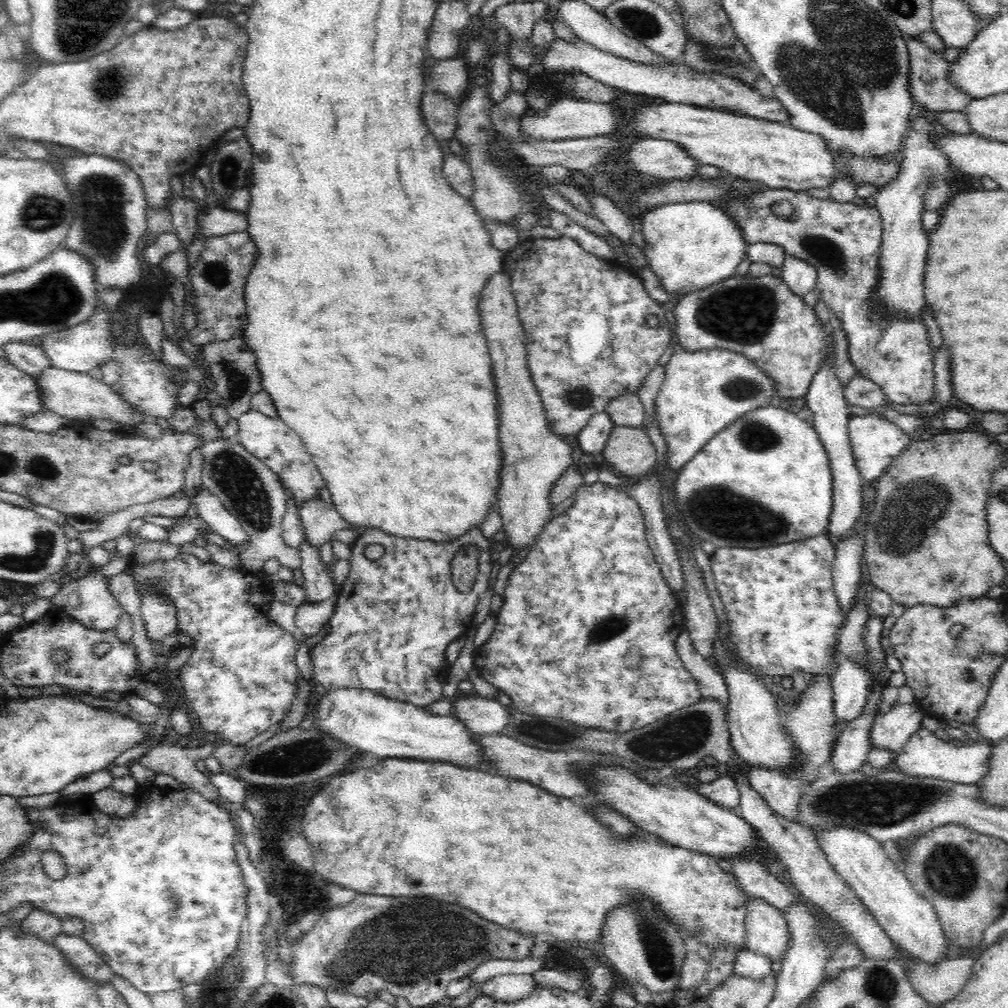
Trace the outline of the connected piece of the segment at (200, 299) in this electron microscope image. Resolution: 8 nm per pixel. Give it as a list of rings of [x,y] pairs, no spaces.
[[[247,231],[207,237],[205,249],[191,268],[197,324],[187,330],[186,343],[201,348],[210,342],[228,342],[240,332],[247,315],[244,300],[246,277],[256,257],[256,245]]]

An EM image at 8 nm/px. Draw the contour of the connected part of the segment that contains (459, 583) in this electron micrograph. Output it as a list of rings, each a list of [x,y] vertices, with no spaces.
[[[476,546],[460,550],[452,560],[451,577],[456,589],[467,593],[471,591],[479,570],[480,552]]]

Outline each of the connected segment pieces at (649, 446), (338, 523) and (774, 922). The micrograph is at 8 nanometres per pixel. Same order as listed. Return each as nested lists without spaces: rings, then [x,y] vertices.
[[[615,426],[602,453],[606,462],[628,476],[645,477],[658,466],[654,445],[642,427]]]
[[[320,497],[306,502],[299,509],[299,514],[305,540],[317,548],[325,542],[330,542],[334,532],[351,526],[335,508],[330,508]]]
[[[764,899],[747,904],[744,917],[745,946],[749,951],[768,956],[775,962],[784,960],[790,935],[784,914]]]

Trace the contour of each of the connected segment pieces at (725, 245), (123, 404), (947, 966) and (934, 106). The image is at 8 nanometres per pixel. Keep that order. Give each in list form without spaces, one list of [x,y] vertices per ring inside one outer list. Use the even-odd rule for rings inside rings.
[[[708,201],[668,203],[648,210],[642,226],[637,241],[648,259],[648,267],[660,279],[664,290],[672,295],[672,304],[675,295],[694,293],[698,289],[709,288],[712,284],[718,284],[734,276],[747,252],[748,244],[744,240],[740,227],[722,206]]]
[[[50,367],[43,370],[37,376],[37,387],[46,409],[70,419],[104,420],[122,424],[123,429],[135,430],[142,423],[139,413],[132,409],[132,404],[126,402],[121,394],[118,394],[112,386],[104,381],[92,378],[88,373],[74,372],[61,368]]]
[[[962,957],[944,960],[940,965],[915,961],[908,971],[909,982],[930,1006],[944,1006],[968,984],[976,959]]]
[[[909,35],[903,36],[908,46],[910,61],[910,94],[916,106],[923,106],[927,110],[938,111],[964,111],[965,106],[972,100],[965,92],[956,89],[950,83],[950,68],[952,62],[942,58],[941,54],[922,45],[914,37]]]

